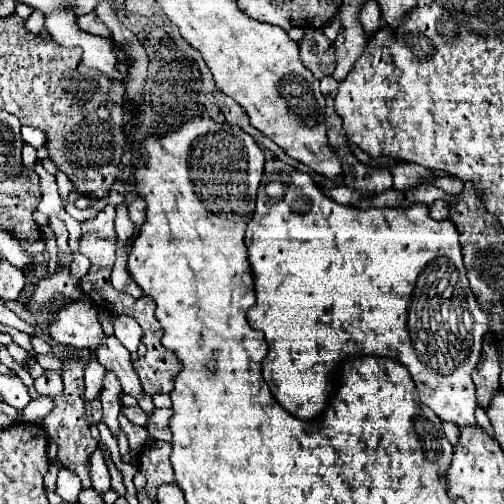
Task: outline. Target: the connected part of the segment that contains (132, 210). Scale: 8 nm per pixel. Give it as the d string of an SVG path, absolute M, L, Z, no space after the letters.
M135 198L129 204L129 218L135 224L135 230L139 230L139 226L145 222L145 202L141 198Z

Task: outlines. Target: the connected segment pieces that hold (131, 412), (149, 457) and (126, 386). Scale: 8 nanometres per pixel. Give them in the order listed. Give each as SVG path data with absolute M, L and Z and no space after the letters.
M133 406L133 408L125 408L123 410L125 412L125 416L133 422L133 424L137 424L137 426L145 426L145 422L147 422L147 414L139 408L139 406Z
M159 440L153 446L143 448L137 456L139 472L145 474L147 478L145 492L151 500L155 500L155 492L161 484L175 484L173 468L169 462L169 452L171 452L171 444Z
M107 336L95 354L97 354L99 364L103 364L107 370L111 370L119 378L123 392L131 394L139 402L139 406L147 414L151 414L155 406L151 402L151 396L147 396L143 392L143 386L139 384L139 376L133 368L131 354L127 352L127 348L115 336Z

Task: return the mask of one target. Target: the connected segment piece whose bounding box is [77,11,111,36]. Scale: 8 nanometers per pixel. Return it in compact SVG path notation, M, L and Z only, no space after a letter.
M95 11L80 16L77 20L77 24L81 30L90 33L90 34L103 34L103 36L111 36L111 30L97 18Z

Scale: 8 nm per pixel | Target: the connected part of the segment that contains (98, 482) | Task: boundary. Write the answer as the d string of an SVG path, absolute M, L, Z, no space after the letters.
M101 448L95 450L95 454L89 456L89 478L93 482L93 488L99 490L99 492L107 492L111 486L109 486L109 470L107 470L107 464L105 464L105 458L103 458L103 452Z

